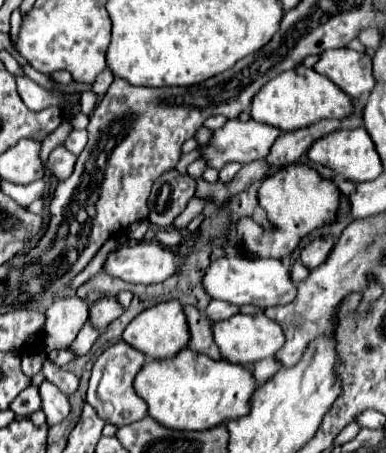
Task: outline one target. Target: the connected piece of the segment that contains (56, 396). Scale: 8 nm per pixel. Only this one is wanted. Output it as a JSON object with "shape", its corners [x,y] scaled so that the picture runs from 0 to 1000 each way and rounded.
{"shape":[[[111,841],[101,850],[101,868],[106,868],[106,903],[117,907],[127,938],[142,938],[179,916],[179,881],[137,845]]]}

